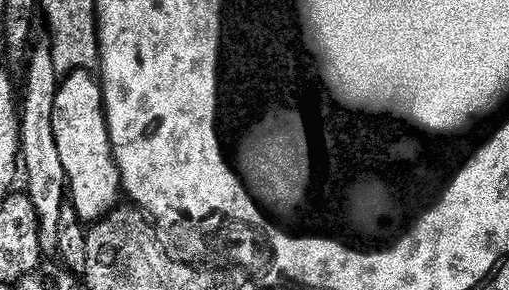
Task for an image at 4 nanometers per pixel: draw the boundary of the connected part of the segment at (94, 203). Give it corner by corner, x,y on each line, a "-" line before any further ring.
80,71
62,78
56,91
52,121
58,154
67,176
69,201
84,223
94,223
106,217
121,201
119,168
111,150
107,111
103,108
103,87
91,76
90,72

